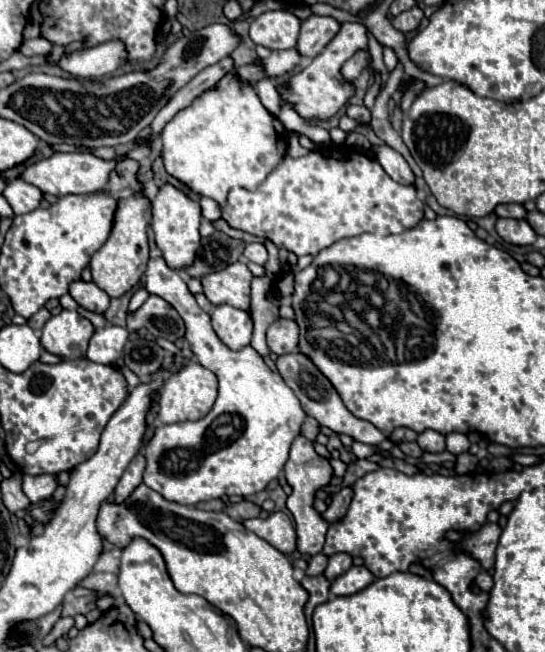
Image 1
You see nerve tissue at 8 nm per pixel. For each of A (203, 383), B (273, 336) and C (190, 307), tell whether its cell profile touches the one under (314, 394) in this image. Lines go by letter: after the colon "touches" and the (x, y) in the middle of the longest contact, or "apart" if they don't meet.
A: apart
B: touches (288, 352)
C: touches (292, 392)

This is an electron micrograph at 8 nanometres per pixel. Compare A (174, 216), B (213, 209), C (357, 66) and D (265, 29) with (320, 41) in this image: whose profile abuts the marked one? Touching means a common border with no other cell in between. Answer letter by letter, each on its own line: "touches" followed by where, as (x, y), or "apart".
A: apart
B: apart
C: apart
D: touches (298, 34)

